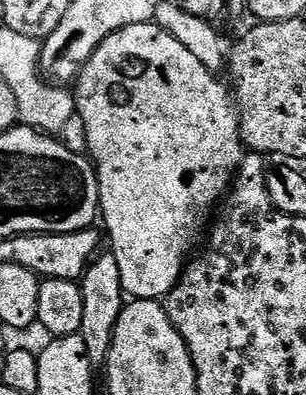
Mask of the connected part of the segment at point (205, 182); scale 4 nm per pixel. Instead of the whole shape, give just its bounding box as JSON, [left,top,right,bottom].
[74,22,246,300]

